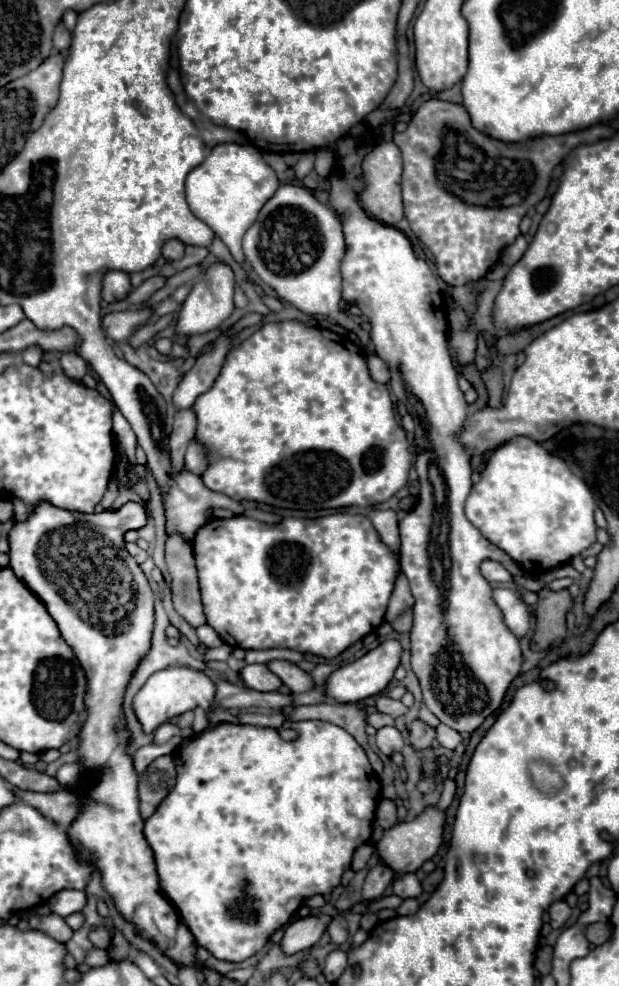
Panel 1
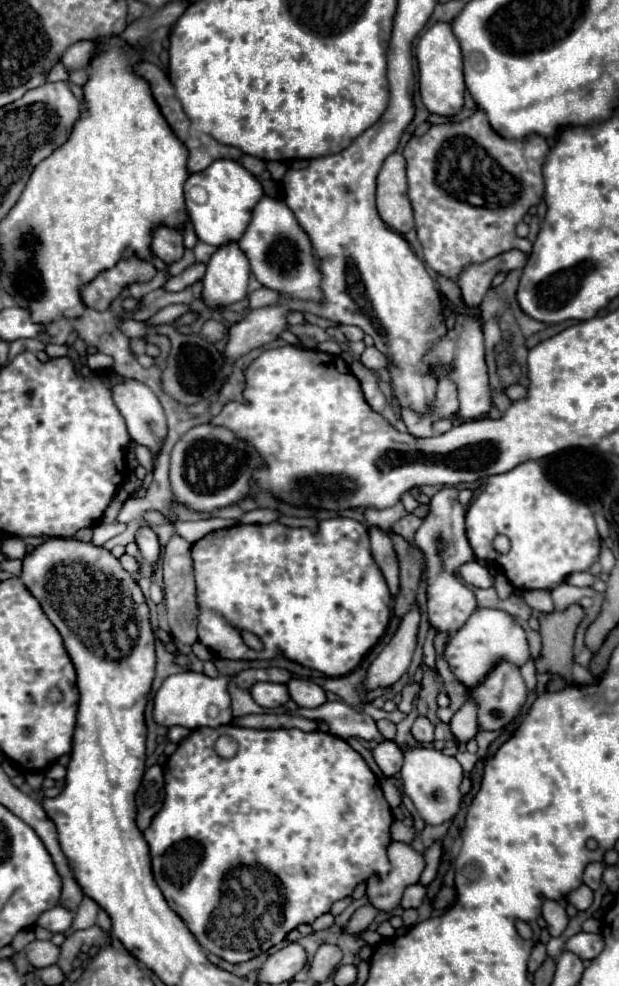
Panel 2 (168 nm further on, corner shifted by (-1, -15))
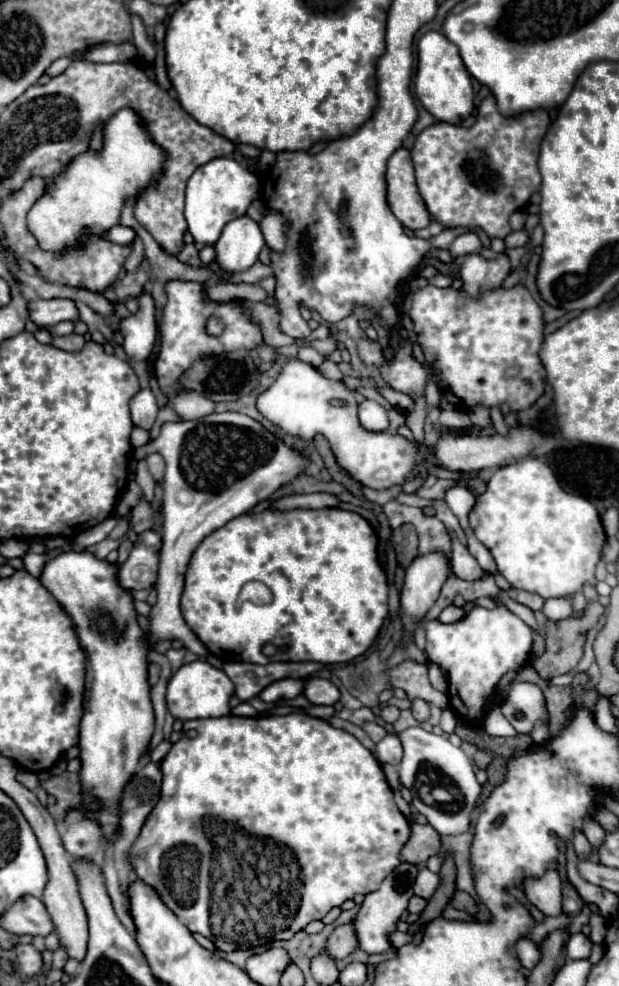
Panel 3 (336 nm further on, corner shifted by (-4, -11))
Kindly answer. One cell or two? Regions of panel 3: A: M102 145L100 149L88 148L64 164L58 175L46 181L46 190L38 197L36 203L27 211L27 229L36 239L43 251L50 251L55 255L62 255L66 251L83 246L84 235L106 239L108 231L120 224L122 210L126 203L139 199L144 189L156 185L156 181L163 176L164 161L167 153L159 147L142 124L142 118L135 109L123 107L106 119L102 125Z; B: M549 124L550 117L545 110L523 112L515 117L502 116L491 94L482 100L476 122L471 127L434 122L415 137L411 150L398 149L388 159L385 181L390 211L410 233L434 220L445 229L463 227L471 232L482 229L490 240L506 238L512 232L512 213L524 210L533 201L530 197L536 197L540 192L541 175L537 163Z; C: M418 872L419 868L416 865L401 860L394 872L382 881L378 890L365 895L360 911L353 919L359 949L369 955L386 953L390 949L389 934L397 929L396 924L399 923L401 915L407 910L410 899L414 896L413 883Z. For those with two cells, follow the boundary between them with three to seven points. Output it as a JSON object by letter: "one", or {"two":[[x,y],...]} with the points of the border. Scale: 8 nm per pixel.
{"A":"one","B":{"two":[[410,150],[416,188],[425,205],[425,209],[433,219]]},"C":"one"}

